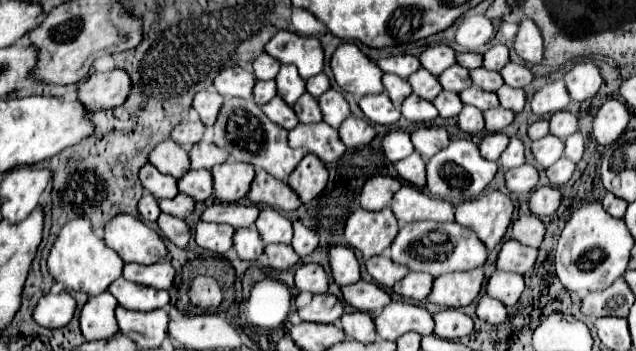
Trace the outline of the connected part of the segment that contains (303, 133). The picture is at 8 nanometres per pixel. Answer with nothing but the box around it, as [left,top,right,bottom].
[288,123,346,163]

